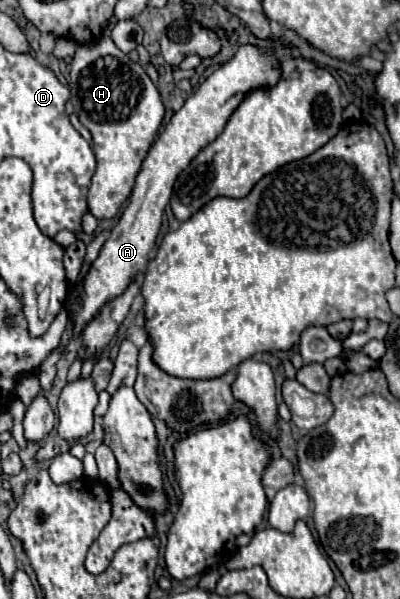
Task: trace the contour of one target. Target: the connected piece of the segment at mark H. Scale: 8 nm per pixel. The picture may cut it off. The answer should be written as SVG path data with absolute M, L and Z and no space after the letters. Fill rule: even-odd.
M101 37L93 45L77 43L69 91L75 115L93 135L91 149L97 159L97 171L87 193L89 213L97 219L113 219L135 187L135 177L157 137L165 107L145 69L119 51L109 37Z

